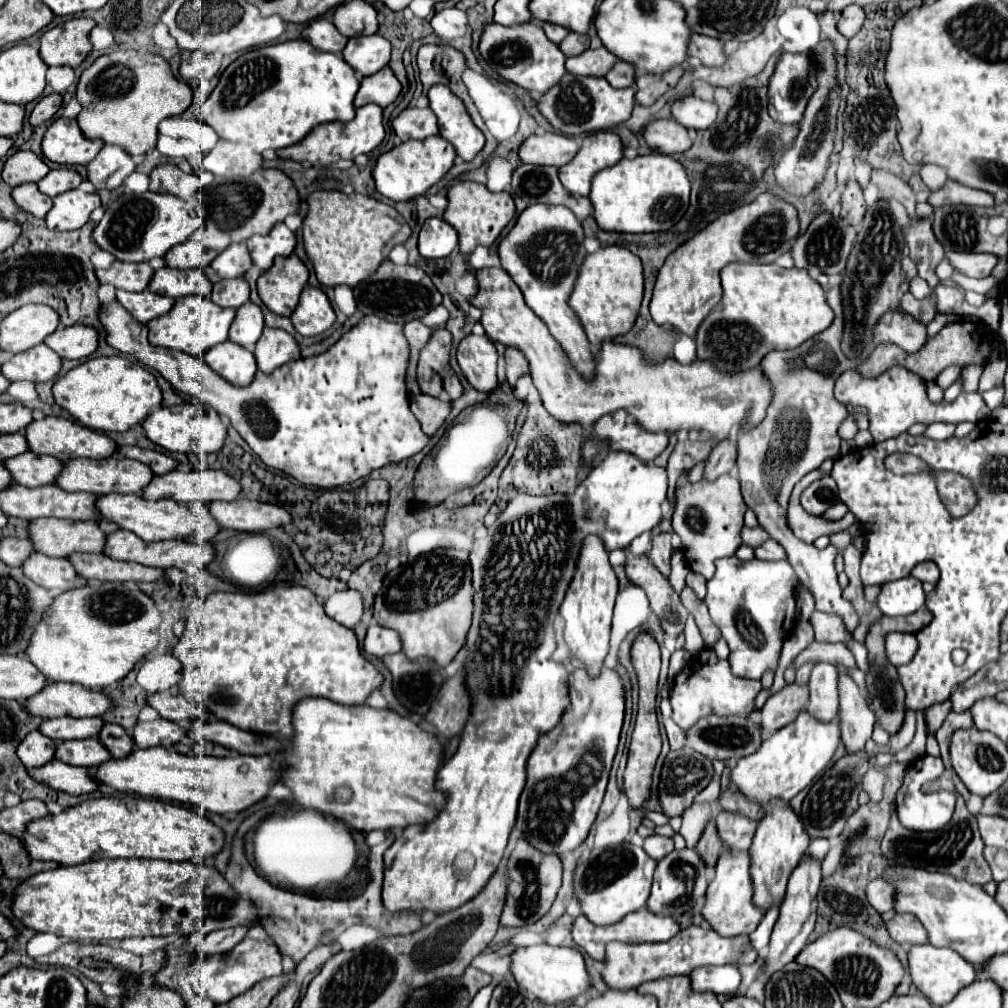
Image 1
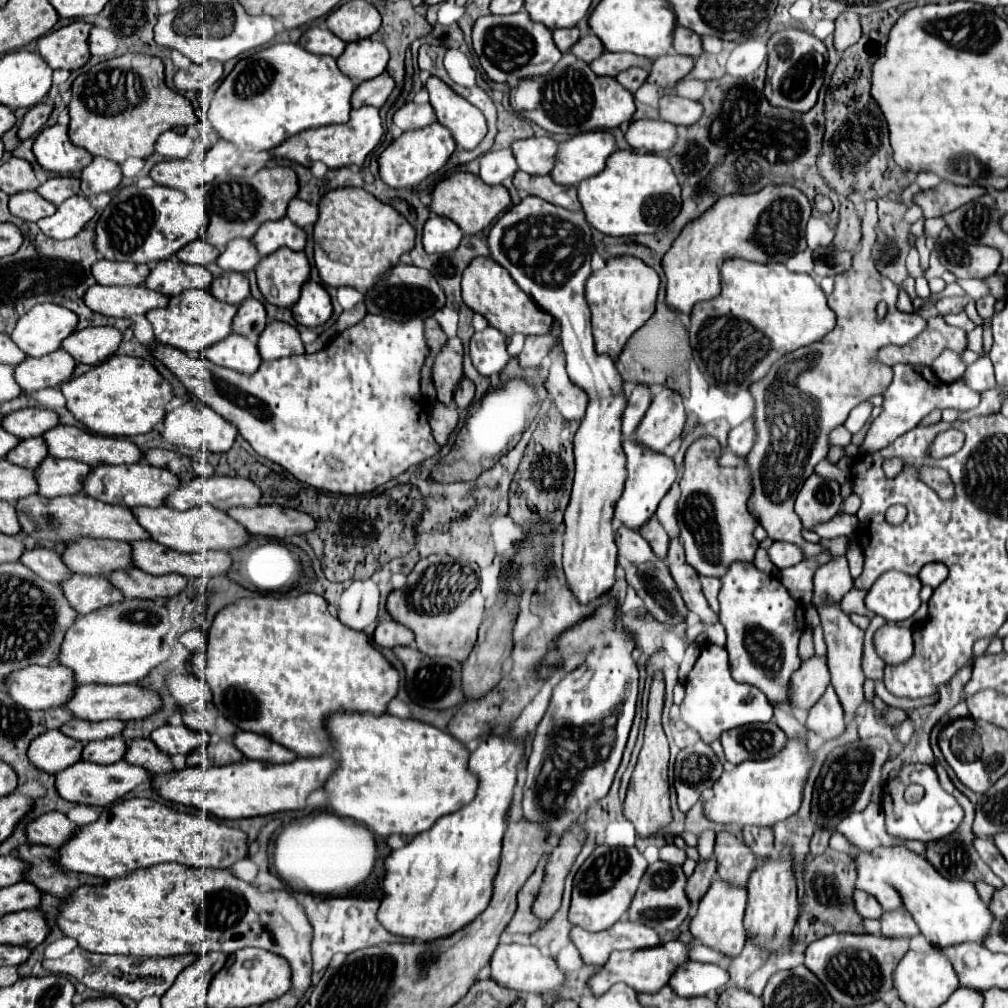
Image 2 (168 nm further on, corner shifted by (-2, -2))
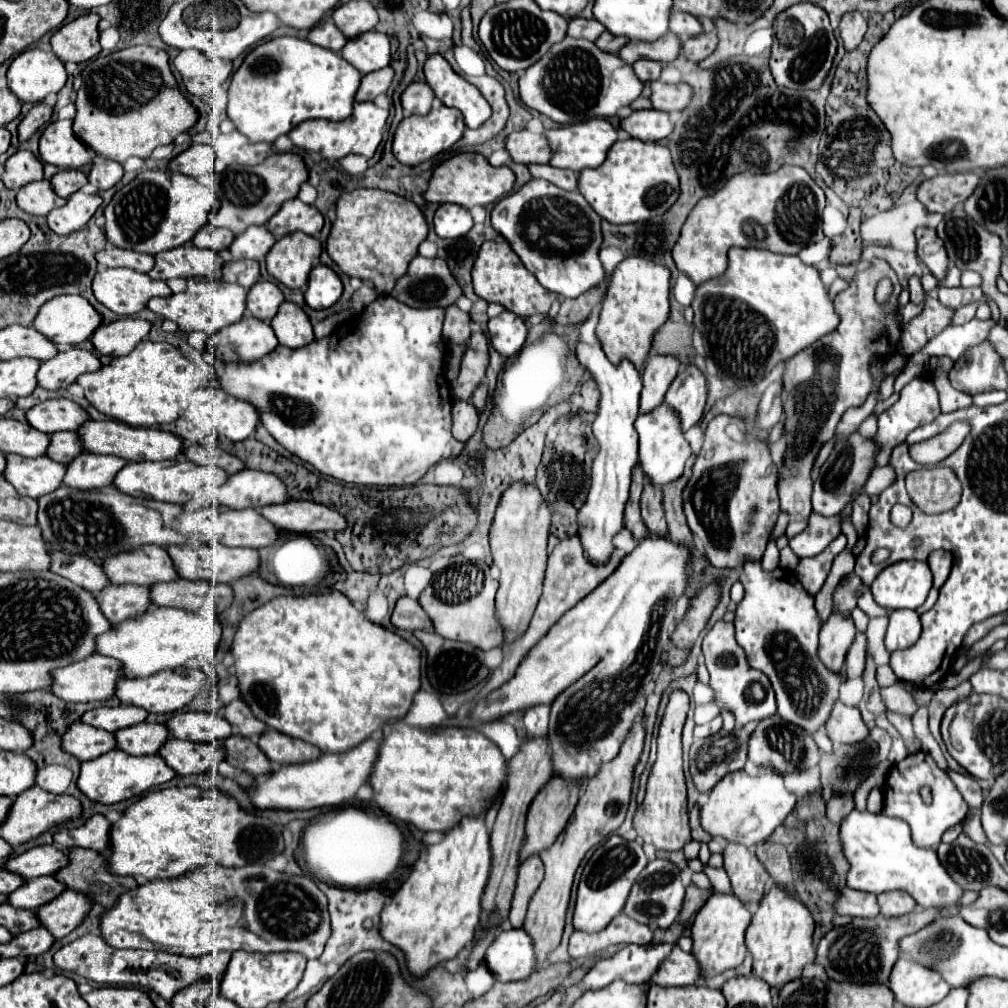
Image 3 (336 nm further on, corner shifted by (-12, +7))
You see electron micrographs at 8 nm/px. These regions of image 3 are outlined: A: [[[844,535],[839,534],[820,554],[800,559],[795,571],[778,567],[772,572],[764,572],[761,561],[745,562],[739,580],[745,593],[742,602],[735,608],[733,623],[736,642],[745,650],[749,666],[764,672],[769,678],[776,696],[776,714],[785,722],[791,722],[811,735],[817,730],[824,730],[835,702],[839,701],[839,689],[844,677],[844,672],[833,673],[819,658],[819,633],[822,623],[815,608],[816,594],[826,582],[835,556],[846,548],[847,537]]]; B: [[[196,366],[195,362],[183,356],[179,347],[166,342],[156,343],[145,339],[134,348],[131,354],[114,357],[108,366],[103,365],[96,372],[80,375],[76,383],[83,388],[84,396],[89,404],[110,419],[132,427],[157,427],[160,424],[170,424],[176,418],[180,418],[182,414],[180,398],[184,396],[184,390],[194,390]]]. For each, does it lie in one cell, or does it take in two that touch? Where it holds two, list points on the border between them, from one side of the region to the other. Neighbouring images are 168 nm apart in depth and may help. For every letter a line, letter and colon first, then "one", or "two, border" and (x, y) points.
A: two, border (795, 571), (799, 582), (815, 596)
B: one

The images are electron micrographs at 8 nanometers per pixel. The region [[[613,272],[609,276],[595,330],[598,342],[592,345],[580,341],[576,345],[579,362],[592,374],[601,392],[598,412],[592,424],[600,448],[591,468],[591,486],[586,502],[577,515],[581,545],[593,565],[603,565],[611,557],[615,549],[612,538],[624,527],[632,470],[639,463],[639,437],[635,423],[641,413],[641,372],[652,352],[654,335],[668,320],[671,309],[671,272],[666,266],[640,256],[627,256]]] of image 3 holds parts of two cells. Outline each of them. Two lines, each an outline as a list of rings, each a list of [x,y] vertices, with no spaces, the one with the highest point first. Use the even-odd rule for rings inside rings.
[[[627,256],[613,272],[602,299],[595,335],[612,364],[619,365],[628,360],[639,372],[643,372],[652,352],[654,335],[664,326],[670,314],[671,272],[666,266],[640,256]]]
[[[580,341],[576,345],[576,355],[585,370],[592,374],[601,392],[598,412],[592,424],[600,448],[591,468],[591,486],[586,502],[578,511],[578,534],[589,561],[593,565],[603,565],[615,549],[613,536],[624,527],[624,510],[629,497],[632,470],[639,463],[639,437],[635,423],[641,413],[639,399],[643,383],[641,372],[632,362],[624,360],[619,365],[612,364],[598,342],[592,345]]]

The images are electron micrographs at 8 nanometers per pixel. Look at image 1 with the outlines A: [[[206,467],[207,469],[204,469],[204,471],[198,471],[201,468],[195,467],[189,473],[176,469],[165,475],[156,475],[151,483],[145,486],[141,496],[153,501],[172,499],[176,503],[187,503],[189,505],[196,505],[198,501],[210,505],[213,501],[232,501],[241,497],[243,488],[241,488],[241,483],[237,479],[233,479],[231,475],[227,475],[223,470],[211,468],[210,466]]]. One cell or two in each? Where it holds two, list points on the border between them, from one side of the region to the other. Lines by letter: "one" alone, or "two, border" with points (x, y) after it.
A: one

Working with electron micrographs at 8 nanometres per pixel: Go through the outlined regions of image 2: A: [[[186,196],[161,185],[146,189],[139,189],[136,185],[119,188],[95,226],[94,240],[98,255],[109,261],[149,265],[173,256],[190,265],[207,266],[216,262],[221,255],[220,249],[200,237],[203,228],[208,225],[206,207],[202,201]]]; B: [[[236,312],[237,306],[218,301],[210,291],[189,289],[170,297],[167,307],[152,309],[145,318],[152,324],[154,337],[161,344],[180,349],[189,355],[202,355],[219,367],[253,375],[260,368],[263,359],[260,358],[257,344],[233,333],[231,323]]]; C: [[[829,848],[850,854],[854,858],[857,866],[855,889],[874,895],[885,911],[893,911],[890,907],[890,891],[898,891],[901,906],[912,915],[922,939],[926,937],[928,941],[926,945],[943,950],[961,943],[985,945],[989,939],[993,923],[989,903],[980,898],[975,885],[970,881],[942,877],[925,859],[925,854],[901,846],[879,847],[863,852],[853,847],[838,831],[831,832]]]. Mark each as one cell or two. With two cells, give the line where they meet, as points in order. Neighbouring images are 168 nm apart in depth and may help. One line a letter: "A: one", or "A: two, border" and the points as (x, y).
A: two, border (200, 237), (188, 242), (175, 255)
B: two, border (232, 331), (217, 343), (208, 346), (202, 354)
C: one

